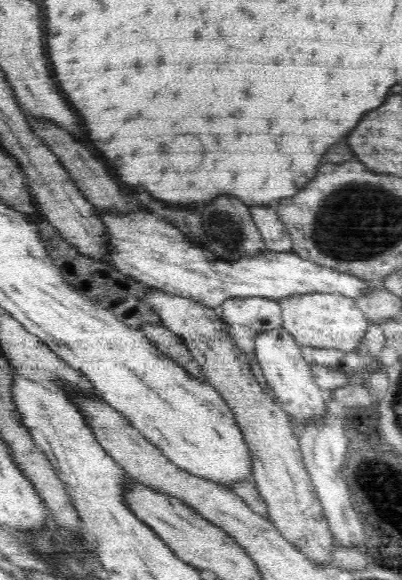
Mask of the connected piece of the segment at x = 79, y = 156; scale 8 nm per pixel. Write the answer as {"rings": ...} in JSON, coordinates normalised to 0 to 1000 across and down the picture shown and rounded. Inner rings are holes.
{"rings":[[[72,203],[70,210],[77,214],[77,221],[82,221],[92,236],[139,266],[147,279],[162,288],[177,310],[187,316],[187,321],[239,362],[249,362],[249,366],[276,366],[276,362],[284,362],[284,366],[296,369],[316,369],[316,366],[333,364],[321,357],[321,348],[311,345],[311,341],[323,340],[321,334],[311,334],[296,324],[291,310],[266,297],[256,279],[231,272],[226,262],[211,252],[187,245],[169,228],[152,224],[127,207],[114,207],[114,203]]]}

